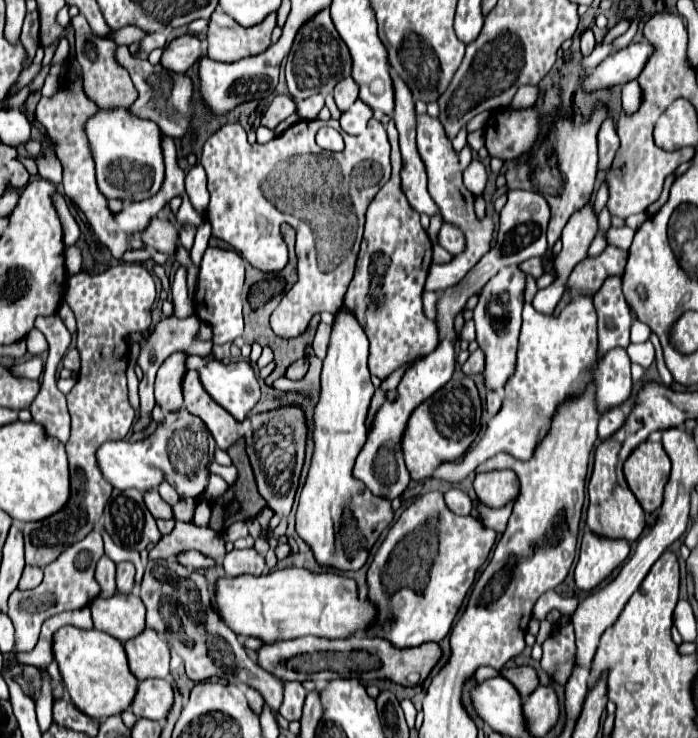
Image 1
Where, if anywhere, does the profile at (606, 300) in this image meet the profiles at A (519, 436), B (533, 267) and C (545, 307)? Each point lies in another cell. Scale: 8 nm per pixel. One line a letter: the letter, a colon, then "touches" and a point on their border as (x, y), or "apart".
A: touches (597, 333)
B: apart
C: apart

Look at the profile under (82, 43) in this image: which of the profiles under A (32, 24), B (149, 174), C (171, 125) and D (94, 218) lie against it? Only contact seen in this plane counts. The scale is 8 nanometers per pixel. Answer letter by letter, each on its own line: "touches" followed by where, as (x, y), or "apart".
A: apart
B: touches (114, 107)
C: touches (128, 74)
D: touches (85, 94)

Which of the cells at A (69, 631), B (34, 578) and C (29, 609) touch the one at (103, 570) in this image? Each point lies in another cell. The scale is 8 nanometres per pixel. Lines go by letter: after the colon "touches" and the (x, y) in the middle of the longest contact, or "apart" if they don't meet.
A: apart
B: apart
C: touches (94, 575)

